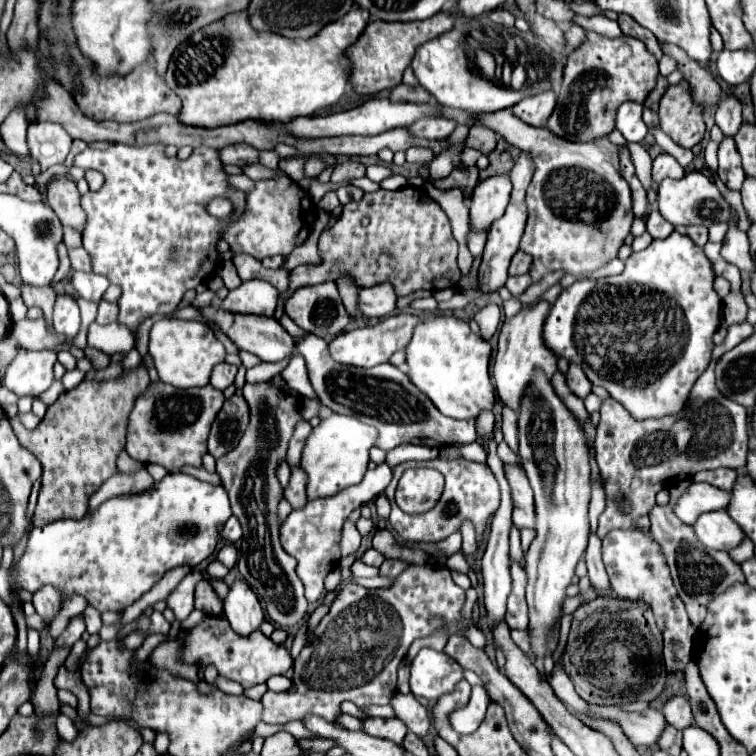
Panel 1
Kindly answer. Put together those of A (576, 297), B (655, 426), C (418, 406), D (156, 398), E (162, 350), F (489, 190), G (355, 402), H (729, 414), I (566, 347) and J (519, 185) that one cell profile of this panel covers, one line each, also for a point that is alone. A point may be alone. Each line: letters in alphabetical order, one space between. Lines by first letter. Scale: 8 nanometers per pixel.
A I
B H
C G
D
E
F
J

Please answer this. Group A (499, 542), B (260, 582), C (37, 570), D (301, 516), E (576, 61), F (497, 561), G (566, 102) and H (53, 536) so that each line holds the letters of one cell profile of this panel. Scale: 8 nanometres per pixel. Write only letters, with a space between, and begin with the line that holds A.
A F
B
C H
D
E G

